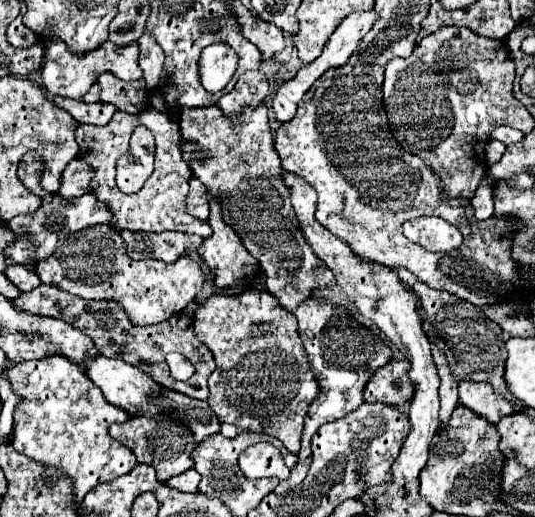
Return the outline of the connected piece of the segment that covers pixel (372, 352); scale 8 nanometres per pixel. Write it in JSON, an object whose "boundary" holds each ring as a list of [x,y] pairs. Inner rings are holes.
{"boundary":[[[307,299],[303,305],[299,305],[293,315],[299,321],[299,335],[303,339],[305,351],[309,355],[311,373],[315,375],[315,381],[319,383],[319,397],[309,405],[307,417],[305,417],[305,431],[299,451],[299,461],[295,469],[291,469],[291,475],[287,481],[281,481],[275,487],[277,495],[287,493],[295,485],[299,485],[311,465],[311,437],[317,433],[317,429],[323,423],[341,419],[343,415],[355,411],[363,403],[363,387],[367,379],[375,373],[377,367],[385,365],[391,359],[389,347],[371,331],[361,327],[349,313],[347,307],[335,307],[325,303],[323,299]]]}

